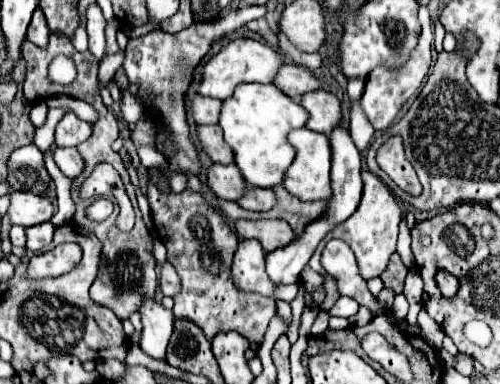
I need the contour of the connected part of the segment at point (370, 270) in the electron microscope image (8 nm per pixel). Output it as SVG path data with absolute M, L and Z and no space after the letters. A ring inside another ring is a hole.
M362 171L362 181L364 181L364 195L362 195L362 201L360 201L356 213L350 219L346 219L340 227L336 227L330 235L326 235L326 239L320 243L320 247L316 249L316 253L310 259L310 267L320 275L326 275L326 271L320 265L320 255L330 239L342 239L350 245L350 249L356 255L360 275L364 279L380 277L388 265L390 255L396 251L396 239L398 239L402 211L394 199L394 195L390 193L390 189L376 175L372 175L370 171Z

